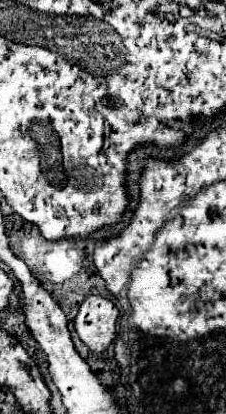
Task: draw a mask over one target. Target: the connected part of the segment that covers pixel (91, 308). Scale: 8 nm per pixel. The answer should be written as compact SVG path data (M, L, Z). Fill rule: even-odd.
M90 295L74 319L76 333L94 353L102 353L116 337L116 319L118 309L112 301Z

